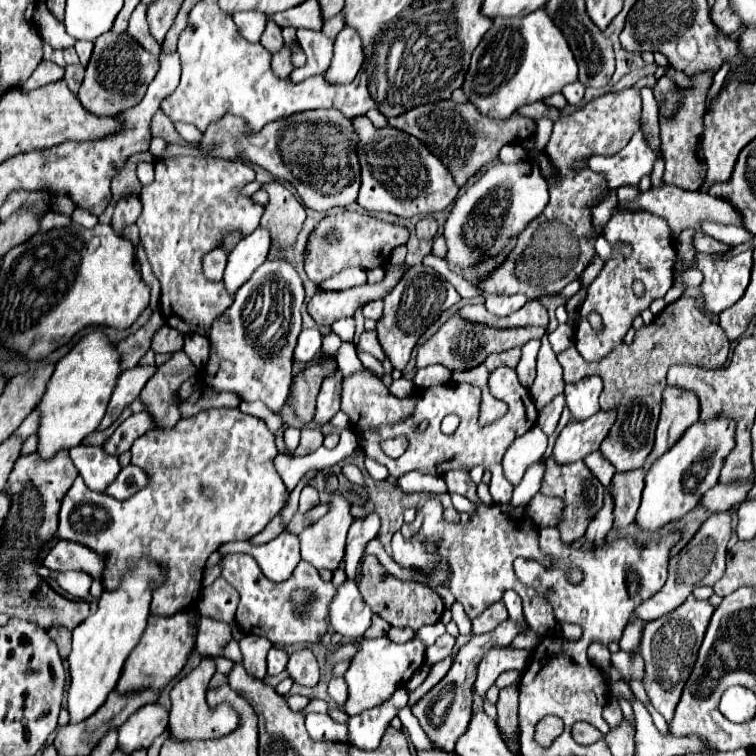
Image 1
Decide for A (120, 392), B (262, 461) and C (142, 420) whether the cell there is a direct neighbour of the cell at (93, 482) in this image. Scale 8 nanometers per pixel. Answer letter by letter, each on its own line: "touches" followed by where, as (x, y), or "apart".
A: apart
B: touches (86, 484)
C: touches (107, 452)

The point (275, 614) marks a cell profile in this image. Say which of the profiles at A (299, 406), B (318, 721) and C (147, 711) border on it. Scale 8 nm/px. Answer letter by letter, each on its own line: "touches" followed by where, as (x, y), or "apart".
A: apart
B: apart
C: apart

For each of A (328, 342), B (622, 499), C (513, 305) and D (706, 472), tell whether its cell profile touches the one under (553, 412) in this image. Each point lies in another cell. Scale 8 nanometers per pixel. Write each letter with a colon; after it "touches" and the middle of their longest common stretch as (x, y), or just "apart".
A: apart
B: apart
C: apart
D: apart

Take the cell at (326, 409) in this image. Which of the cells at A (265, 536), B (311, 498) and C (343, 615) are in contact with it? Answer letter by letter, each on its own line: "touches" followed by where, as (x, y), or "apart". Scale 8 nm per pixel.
A: apart
B: apart
C: apart

